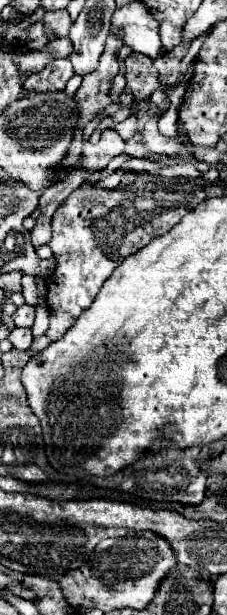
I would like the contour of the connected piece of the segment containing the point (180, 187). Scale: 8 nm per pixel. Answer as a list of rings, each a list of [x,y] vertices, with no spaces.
[[[136,179],[130,187],[104,191],[86,181],[68,195],[52,215],[52,239],[48,247],[54,253],[56,269],[46,277],[46,303],[50,309],[50,327],[46,335],[52,341],[64,337],[84,309],[92,305],[104,281],[124,261],[124,257],[146,247],[154,237],[168,233],[180,219],[210,197],[210,189],[194,181],[144,181]]]

